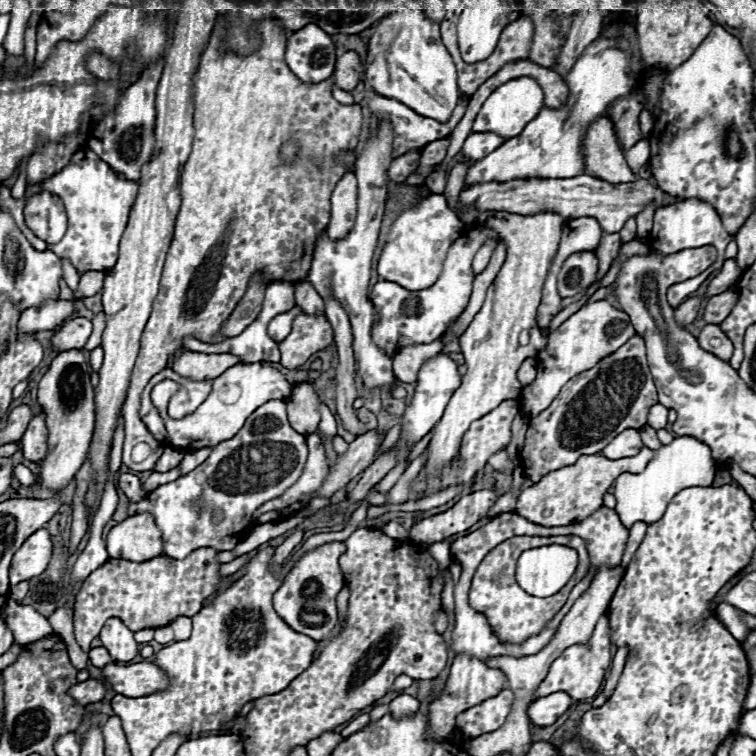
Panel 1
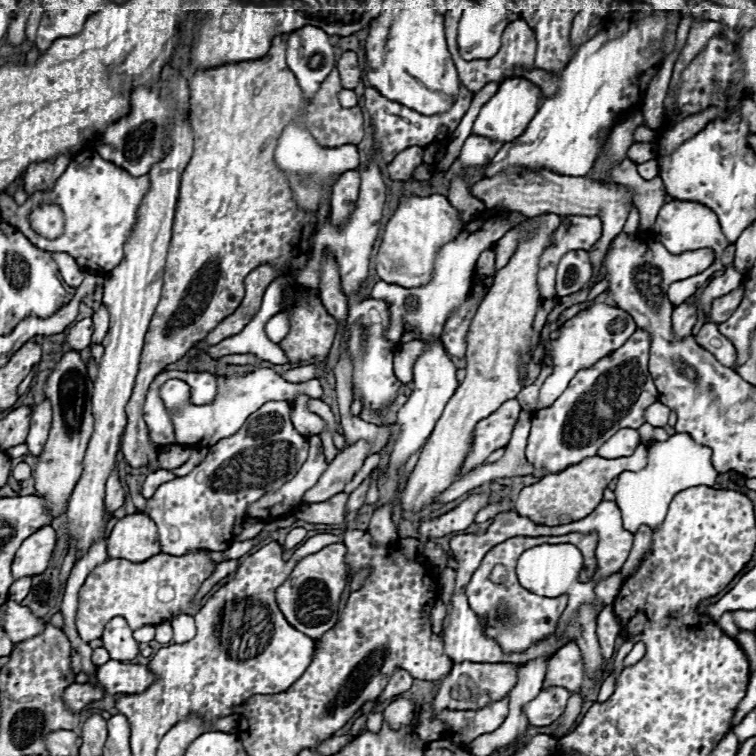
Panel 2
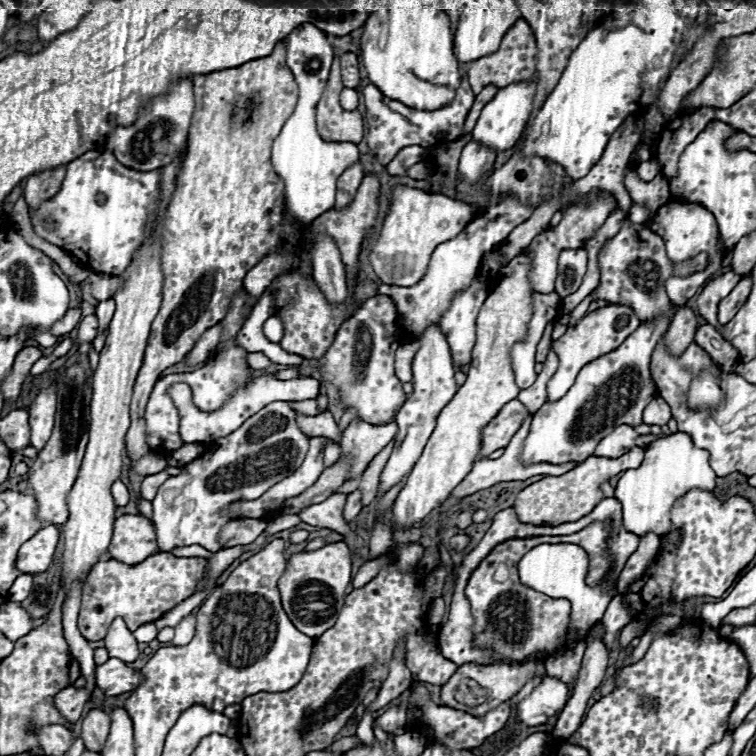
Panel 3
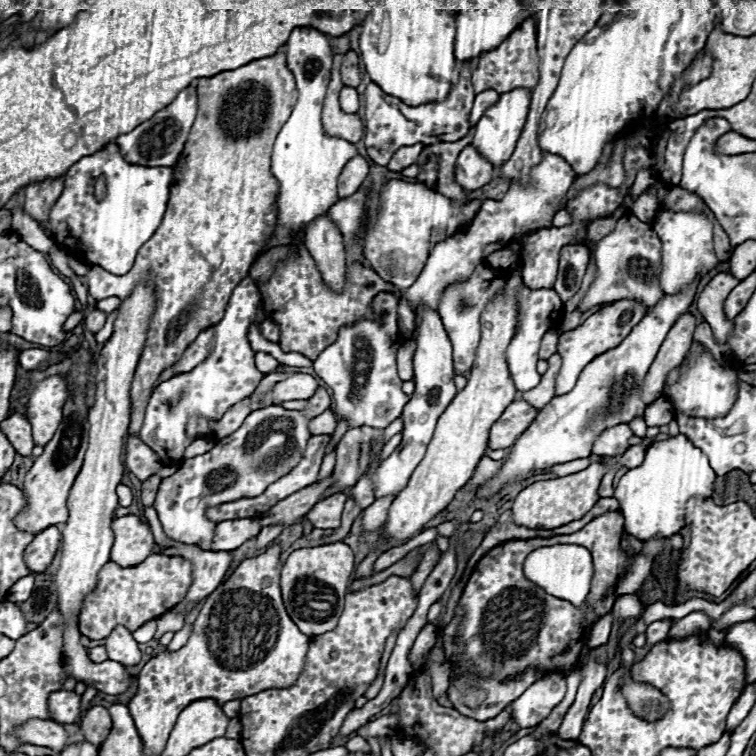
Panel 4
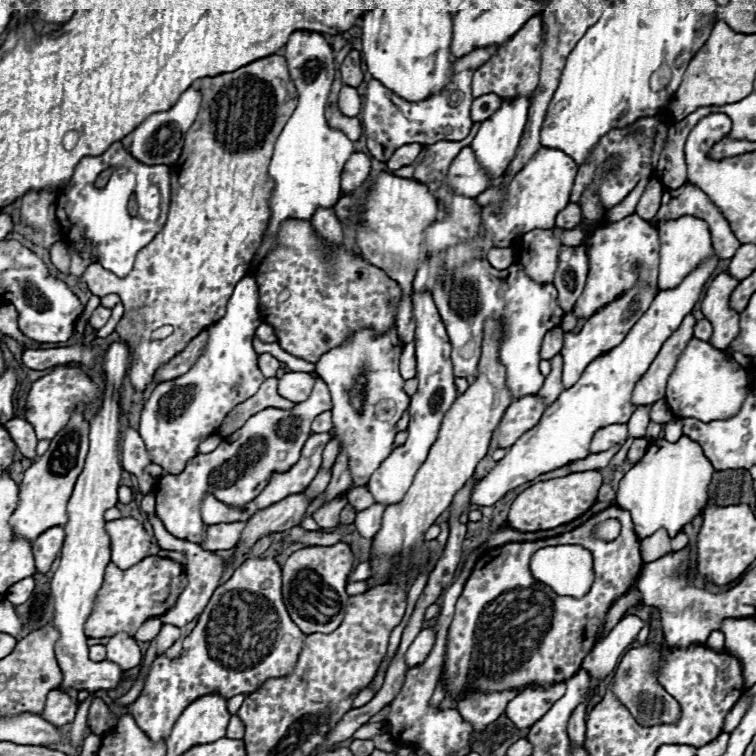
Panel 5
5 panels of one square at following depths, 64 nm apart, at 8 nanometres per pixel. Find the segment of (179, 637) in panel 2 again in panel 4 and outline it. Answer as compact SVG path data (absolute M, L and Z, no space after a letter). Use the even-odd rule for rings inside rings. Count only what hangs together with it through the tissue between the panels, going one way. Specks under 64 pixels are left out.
M184 624L184 626L174 634L172 642L170 642L166 648L168 648L168 650L178 650L178 648L182 648L182 646L188 642L190 634L192 634L192 624Z

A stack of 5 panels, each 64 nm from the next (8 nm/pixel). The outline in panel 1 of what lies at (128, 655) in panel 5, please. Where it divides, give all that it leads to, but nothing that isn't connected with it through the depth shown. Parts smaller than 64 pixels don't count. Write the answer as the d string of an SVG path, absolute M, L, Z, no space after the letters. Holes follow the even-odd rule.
M110 618L104 624L100 640L116 662L128 662L138 654L138 642L134 640L134 632L130 632L118 618Z

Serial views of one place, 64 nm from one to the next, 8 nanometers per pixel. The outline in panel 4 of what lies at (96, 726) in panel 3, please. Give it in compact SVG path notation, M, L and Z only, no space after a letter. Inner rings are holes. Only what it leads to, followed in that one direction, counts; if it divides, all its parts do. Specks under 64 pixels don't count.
M102 706L90 708L82 720L82 726L80 726L84 740L94 744L94 746L100 746L106 740L106 736L110 734L110 728L112 728L110 714Z

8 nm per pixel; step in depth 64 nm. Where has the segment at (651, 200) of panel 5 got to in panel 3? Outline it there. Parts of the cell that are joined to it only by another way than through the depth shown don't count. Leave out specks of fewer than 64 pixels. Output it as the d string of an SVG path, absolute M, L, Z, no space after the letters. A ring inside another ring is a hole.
M632 204L632 208L628 210L628 222L632 224L644 224L648 218L648 210L640 204Z

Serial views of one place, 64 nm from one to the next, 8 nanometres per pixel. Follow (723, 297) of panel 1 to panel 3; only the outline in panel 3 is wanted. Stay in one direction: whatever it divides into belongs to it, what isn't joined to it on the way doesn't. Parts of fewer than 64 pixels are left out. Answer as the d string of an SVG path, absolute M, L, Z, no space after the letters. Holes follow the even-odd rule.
M744 276L738 286L718 302L718 322L726 324L726 320L734 318L734 312L738 312L738 308L746 302L746 296L750 294L750 278Z

